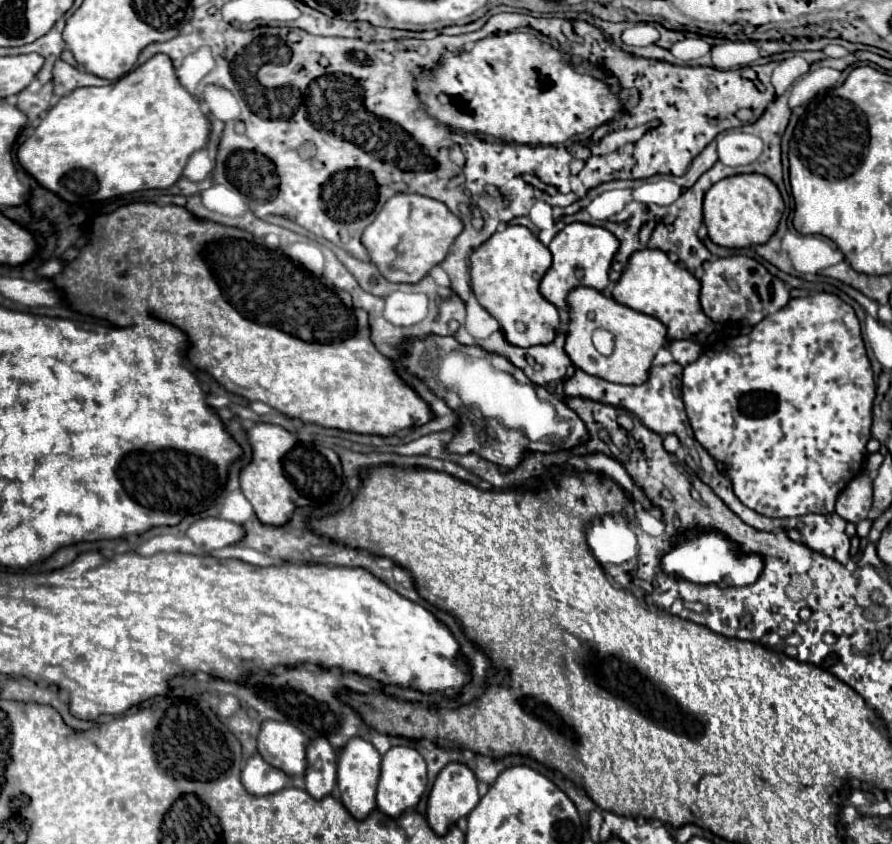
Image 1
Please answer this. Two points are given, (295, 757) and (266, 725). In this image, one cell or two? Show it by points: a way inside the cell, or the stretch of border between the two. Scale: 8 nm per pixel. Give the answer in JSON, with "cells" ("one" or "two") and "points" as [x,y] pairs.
{"cells":"one","points":[[284,747]]}

